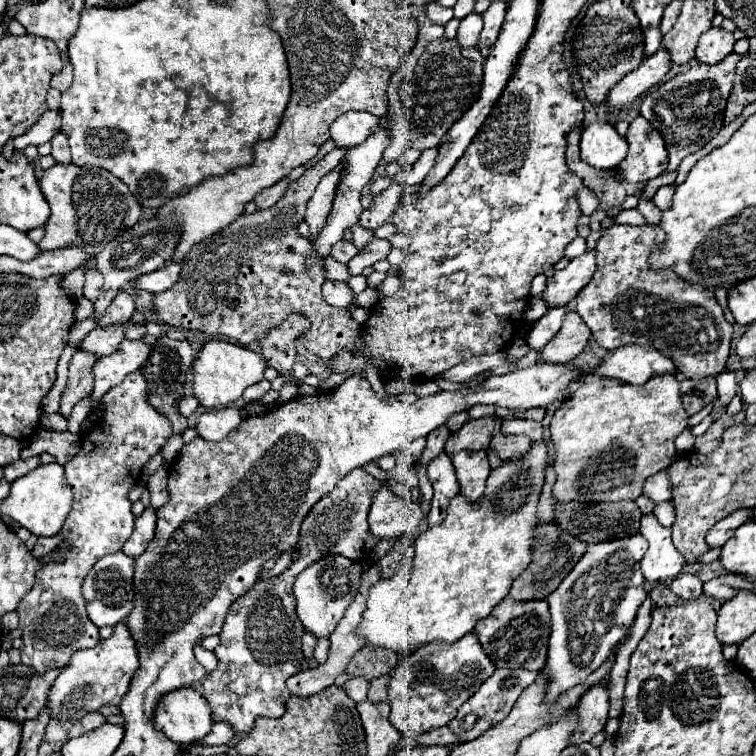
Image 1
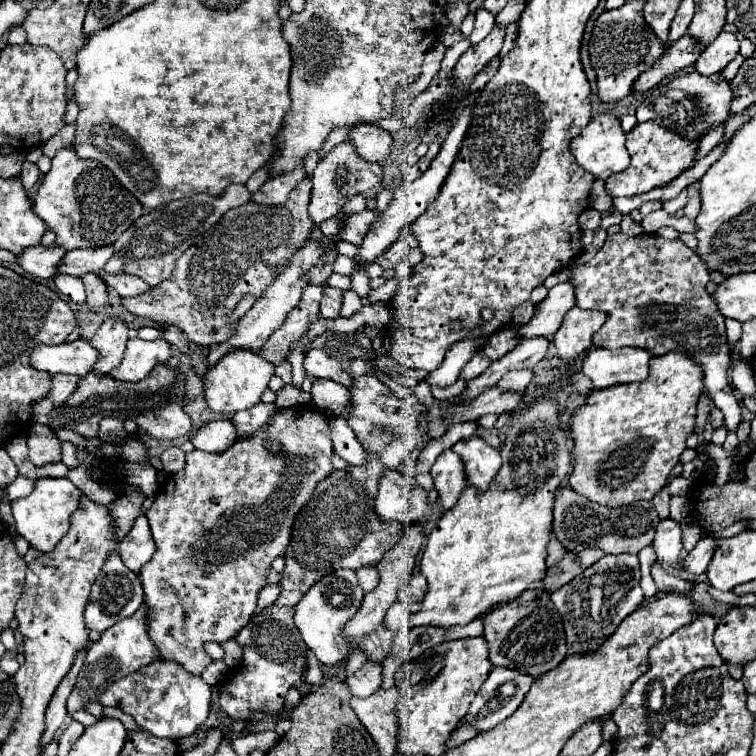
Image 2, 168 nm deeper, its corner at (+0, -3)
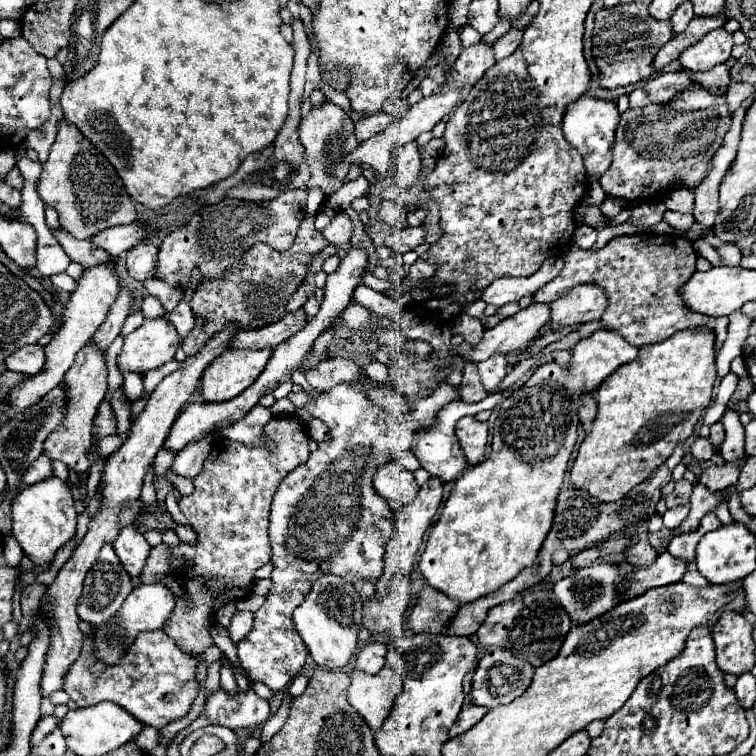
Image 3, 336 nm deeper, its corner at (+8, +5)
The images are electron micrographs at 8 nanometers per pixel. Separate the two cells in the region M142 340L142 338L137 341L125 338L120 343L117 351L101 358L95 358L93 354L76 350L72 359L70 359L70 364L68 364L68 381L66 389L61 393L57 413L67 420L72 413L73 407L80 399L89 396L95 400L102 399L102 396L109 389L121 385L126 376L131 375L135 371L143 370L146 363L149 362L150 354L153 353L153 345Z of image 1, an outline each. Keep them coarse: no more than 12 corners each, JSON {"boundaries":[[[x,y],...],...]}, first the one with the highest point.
{"boundaries":[[[124,339],[117,351],[97,358],[93,399],[143,370],[153,345]],[[76,350],[57,413],[68,419],[94,389],[97,358]]]}

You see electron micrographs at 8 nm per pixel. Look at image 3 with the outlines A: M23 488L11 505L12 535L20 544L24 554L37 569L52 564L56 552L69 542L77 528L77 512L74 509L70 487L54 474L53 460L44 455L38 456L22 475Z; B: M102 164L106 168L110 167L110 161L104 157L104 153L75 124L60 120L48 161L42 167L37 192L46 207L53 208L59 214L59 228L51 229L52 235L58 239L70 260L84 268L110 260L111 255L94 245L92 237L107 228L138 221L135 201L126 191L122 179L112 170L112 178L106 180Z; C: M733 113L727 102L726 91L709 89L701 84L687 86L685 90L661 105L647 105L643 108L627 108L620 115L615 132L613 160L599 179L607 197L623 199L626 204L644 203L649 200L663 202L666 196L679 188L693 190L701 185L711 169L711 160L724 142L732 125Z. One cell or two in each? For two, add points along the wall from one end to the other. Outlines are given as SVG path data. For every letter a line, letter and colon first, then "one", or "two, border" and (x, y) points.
A: two, border (54, 475), (31, 485), (23, 486)
B: two, border (59, 227), (75, 237), (90, 239)
C: one

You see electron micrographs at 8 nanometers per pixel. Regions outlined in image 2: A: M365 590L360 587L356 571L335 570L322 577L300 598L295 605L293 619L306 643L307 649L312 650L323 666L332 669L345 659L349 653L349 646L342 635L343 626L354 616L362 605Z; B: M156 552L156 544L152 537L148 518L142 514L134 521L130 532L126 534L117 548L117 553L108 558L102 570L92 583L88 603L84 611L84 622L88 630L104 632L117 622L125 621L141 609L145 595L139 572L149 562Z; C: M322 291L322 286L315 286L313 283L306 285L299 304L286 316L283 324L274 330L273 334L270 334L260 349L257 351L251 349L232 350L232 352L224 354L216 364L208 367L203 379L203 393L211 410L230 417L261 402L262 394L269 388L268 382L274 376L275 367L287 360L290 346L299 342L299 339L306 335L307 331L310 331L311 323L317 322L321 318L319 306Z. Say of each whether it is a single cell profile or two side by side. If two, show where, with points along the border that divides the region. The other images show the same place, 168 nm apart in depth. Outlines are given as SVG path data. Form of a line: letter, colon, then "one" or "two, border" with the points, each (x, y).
A: one
B: two, border (116, 554), (127, 566), (138, 573)
C: two, border (256, 353), (269, 361), (274, 367)

